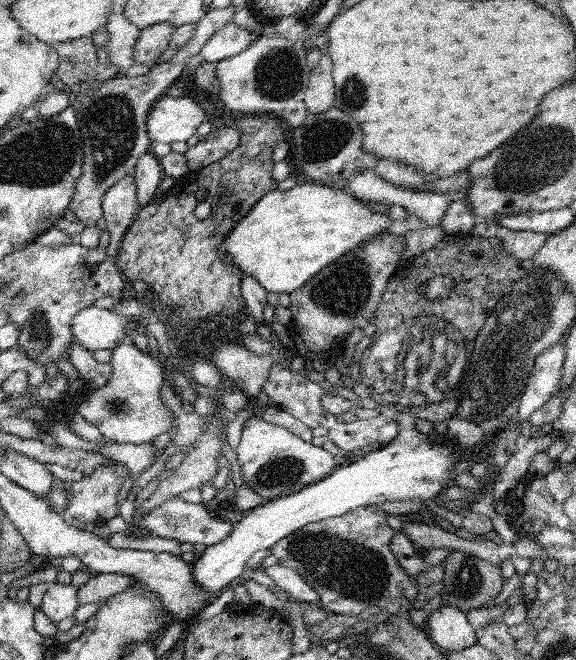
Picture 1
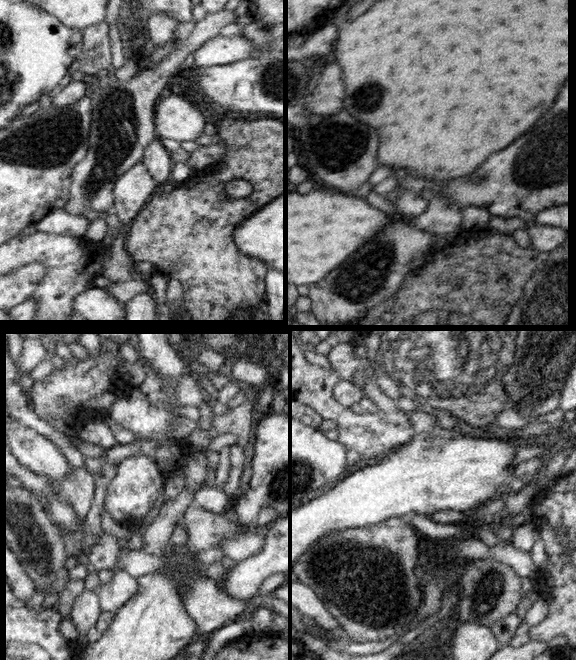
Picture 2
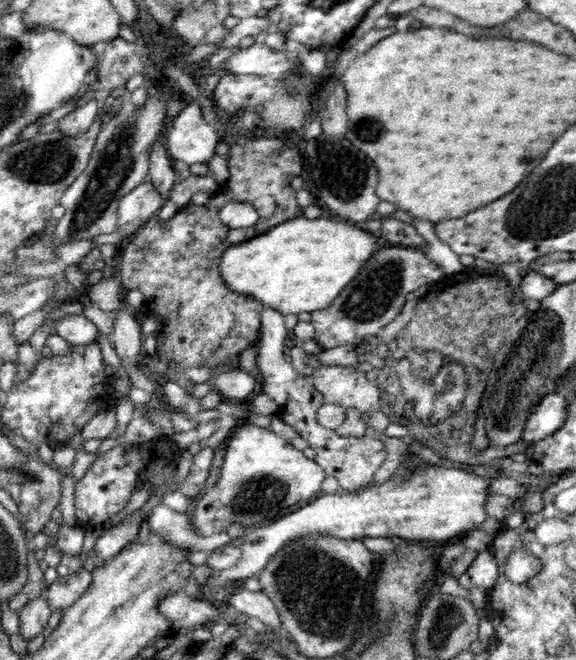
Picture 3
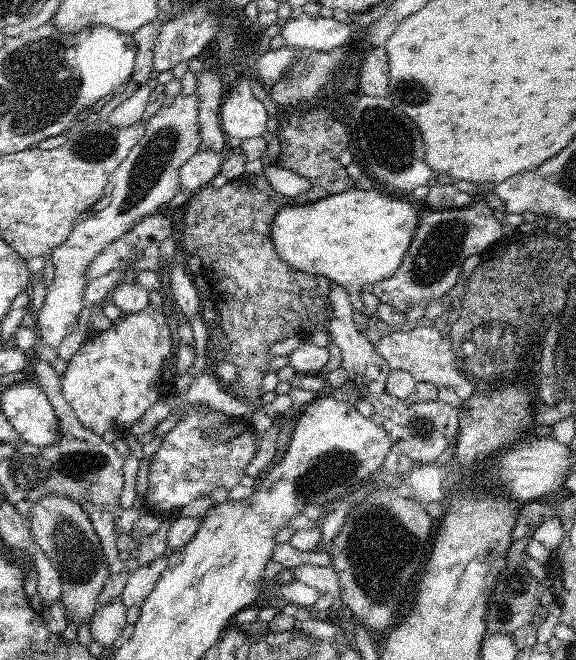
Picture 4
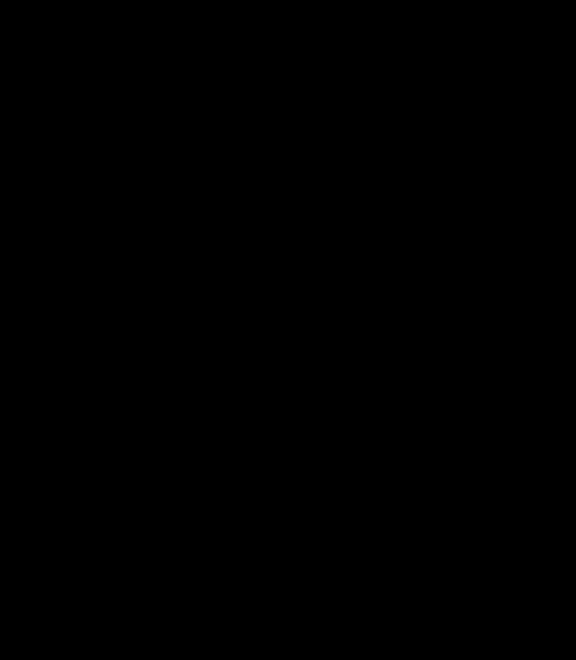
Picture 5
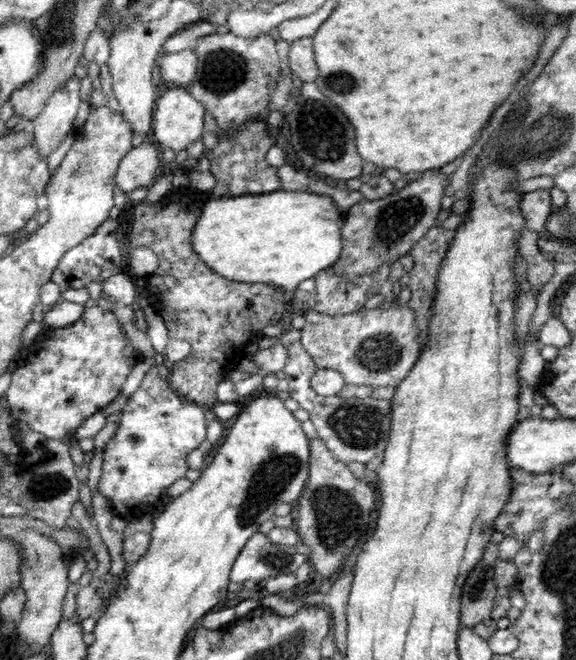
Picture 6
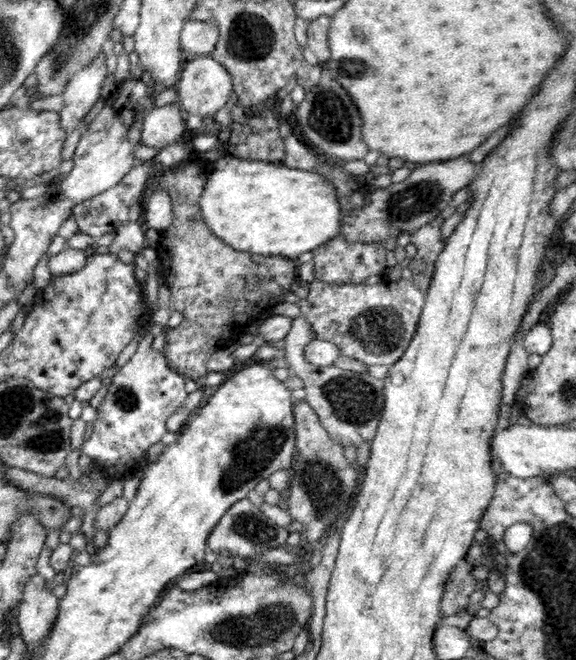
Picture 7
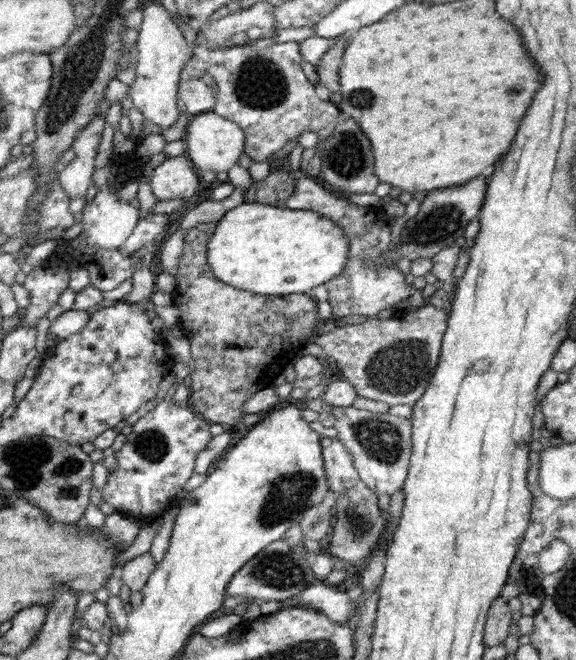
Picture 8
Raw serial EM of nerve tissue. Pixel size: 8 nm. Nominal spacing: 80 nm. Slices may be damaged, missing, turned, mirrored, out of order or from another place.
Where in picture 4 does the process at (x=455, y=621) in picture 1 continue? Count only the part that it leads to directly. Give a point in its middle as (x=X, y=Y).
(x=500, y=652)

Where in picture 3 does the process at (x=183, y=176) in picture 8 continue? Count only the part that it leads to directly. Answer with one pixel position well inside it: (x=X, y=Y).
(x=139, y=206)

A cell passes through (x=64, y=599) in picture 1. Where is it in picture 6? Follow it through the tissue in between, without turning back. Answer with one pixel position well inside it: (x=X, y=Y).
(x=69, y=651)

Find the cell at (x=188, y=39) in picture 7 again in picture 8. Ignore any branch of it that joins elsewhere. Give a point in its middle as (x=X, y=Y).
(x=195, y=98)

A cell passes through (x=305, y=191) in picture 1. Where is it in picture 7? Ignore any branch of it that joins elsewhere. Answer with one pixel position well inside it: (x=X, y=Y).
(x=281, y=211)

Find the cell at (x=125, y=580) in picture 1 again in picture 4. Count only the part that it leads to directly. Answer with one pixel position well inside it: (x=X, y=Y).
(x=142, y=583)

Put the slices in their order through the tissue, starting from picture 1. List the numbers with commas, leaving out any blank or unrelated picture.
1, 2, 3, 4, 6, 7, 8

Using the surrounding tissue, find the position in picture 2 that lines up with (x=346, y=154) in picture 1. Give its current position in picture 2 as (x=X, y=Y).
(x=363, y=159)

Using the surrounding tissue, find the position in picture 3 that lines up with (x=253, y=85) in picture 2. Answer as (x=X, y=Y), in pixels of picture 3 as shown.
(x=268, y=101)

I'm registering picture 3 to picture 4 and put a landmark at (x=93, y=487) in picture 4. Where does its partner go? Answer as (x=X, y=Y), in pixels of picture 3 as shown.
(x=28, y=498)

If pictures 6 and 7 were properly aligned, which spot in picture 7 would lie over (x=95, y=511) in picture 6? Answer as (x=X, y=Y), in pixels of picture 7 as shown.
(x=83, y=469)

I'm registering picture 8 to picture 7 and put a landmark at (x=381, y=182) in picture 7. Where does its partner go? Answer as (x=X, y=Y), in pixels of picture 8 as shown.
(x=395, y=213)

